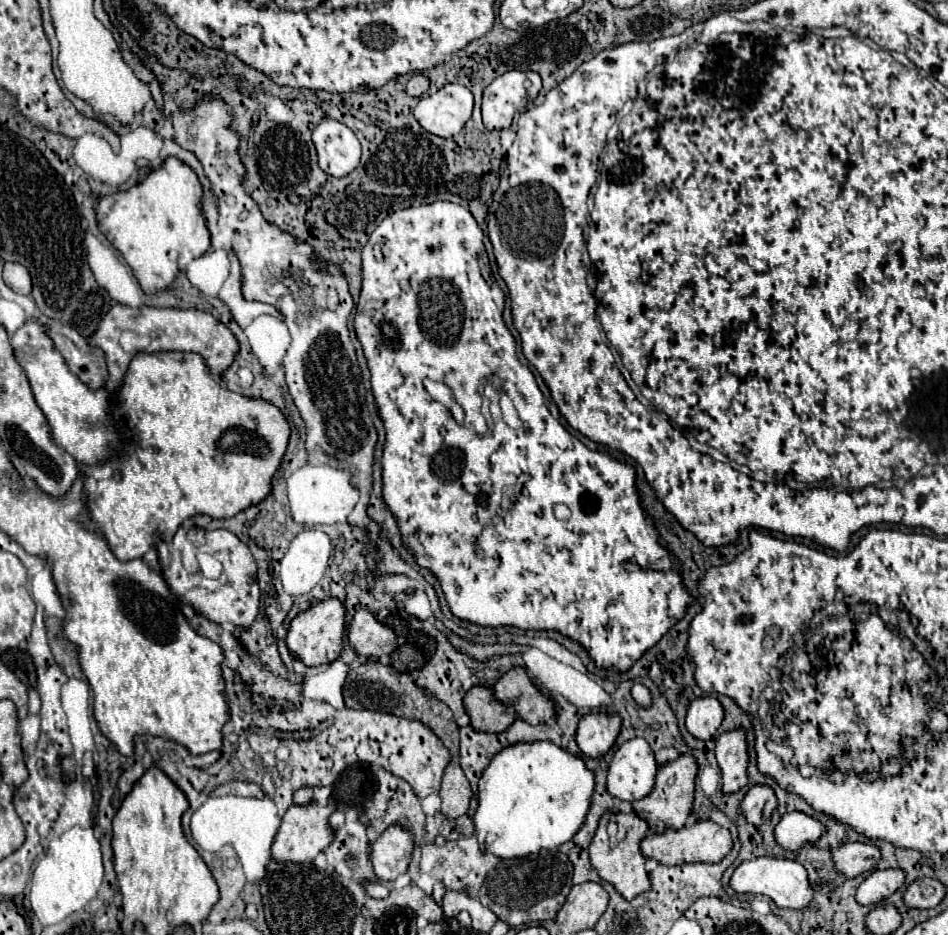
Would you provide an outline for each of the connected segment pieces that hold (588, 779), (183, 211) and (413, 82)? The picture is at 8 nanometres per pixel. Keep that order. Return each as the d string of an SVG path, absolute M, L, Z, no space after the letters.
M551 742L507 746L479 780L473 824L481 852L511 860L561 846L583 826L593 786L595 778L585 762Z
M167 158L163 162L163 166L149 172L147 178L141 184L133 186L131 190L103 196L99 200L99 204L97 204L99 230L123 254L125 262L131 266L135 278L139 280L139 284L145 292L151 294L151 292L167 288L175 280L177 268L187 266L193 258L207 252L209 230L207 230L205 218L199 210L199 200L201 200L201 186L199 186L197 174L189 166L179 162L177 158Z
M415 74L415 76L407 82L405 92L407 92L409 96L421 96L427 88L429 88L429 78L423 76L423 74Z

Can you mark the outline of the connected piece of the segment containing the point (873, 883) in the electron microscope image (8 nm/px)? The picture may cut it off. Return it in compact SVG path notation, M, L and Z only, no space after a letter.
M875 870L861 882L855 900L861 906L879 904L883 898L889 898L899 886L903 886L903 882L905 874L901 874L901 870Z

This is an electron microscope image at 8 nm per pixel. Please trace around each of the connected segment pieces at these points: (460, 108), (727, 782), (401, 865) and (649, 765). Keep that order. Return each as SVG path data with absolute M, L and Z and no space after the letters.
M445 84L439 92L423 96L413 114L431 134L451 138L461 132L473 112L473 94L461 84Z
M745 730L723 732L715 746L717 764L721 768L721 790L723 794L737 792L747 786L747 738Z
M389 826L375 842L371 864L377 880L395 882L401 876L411 860L413 836L401 826Z
M643 738L627 740L611 758L607 792L613 798L633 802L645 798L655 784L657 762Z

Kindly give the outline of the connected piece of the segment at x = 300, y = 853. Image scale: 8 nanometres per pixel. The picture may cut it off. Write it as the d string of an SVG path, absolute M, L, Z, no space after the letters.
M331 798L329 804L325 808L317 806L315 802L311 802L309 806L291 806L283 820L281 820L281 826L279 826L279 832L273 840L273 846L271 846L271 860L279 862L279 864L285 864L285 862L293 862L293 864L307 864L307 862L313 862L317 858L317 854L321 850L325 850L329 846L329 842L333 840L333 832L329 830L327 822L329 822L329 816L335 812L335 800Z

